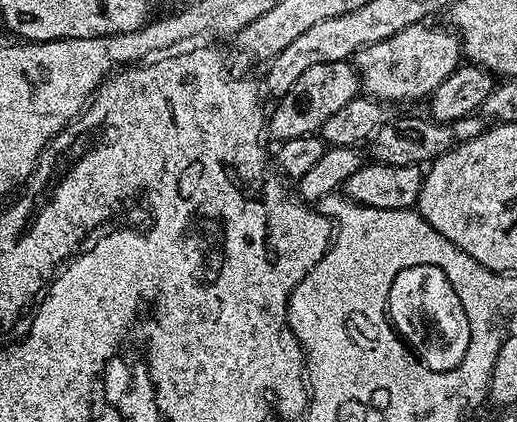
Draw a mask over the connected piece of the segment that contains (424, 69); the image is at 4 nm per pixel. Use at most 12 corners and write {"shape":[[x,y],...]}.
{"shape":[[426,23],[355,53],[359,83],[398,106],[461,63],[458,35]]}

